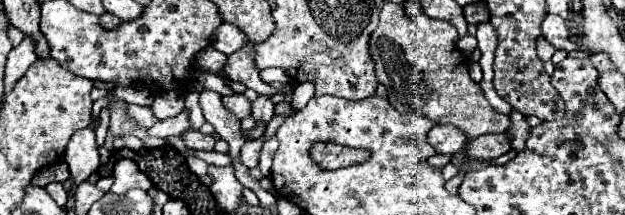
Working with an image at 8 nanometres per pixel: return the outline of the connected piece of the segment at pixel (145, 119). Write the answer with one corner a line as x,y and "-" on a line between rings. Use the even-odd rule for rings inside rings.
129,105
127,109
129,117
133,117
141,127
153,127
159,119
153,115
151,107
139,107
139,105

